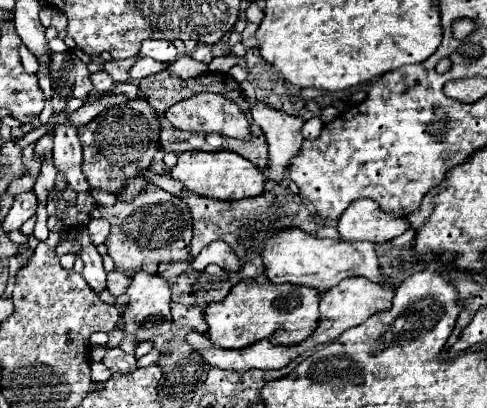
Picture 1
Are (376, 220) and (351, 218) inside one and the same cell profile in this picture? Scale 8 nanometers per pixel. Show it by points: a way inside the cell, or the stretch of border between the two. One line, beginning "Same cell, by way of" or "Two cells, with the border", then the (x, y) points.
Same cell, by way of (363, 213)

